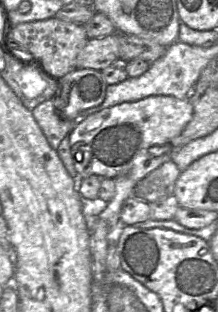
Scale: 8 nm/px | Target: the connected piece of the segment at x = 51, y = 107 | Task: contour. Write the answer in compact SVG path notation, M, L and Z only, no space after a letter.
M54 98L39 104L31 112L54 150L58 149L64 137L71 132L76 124L64 119L59 114Z

